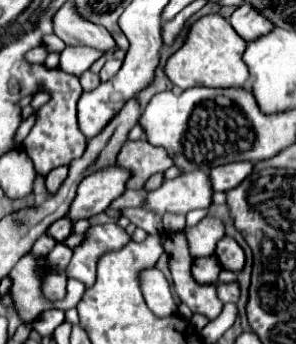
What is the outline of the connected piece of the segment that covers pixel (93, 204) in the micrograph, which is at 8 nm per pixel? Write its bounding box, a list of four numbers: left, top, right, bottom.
[68,165,132,221]

